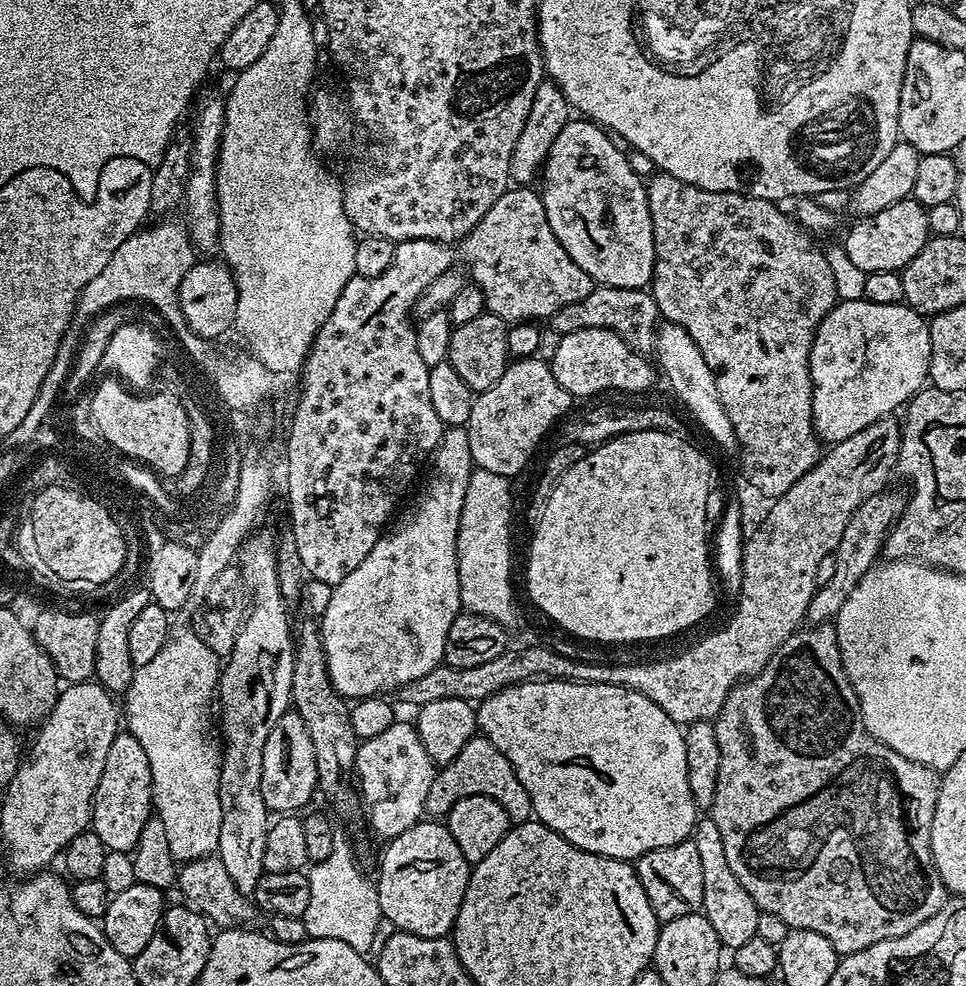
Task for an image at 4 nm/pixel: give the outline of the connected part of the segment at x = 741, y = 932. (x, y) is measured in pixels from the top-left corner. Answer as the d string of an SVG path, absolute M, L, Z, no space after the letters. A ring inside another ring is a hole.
M710 818L697 819L695 829L691 835L694 846L698 846L698 855L702 862L702 894L704 907L702 914L714 926L714 934L718 934L721 945L725 949L734 950L742 946L742 942L750 942L758 930L758 918L761 910L746 894L746 886L734 878L734 870L730 870L730 862L726 862L726 846L722 846L722 834L718 826Z

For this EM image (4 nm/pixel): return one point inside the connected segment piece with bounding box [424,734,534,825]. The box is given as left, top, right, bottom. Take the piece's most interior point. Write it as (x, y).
(481, 769)

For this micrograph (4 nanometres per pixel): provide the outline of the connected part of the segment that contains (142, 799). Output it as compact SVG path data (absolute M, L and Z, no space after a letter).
M120 730L107 751L106 764L93 794L91 831L96 832L98 838L102 838L109 852L131 853L153 812L152 779L146 750L142 750L138 738L134 738L126 730Z

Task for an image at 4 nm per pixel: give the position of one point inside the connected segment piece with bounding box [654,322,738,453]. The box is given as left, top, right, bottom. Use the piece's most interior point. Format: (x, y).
(685, 370)

